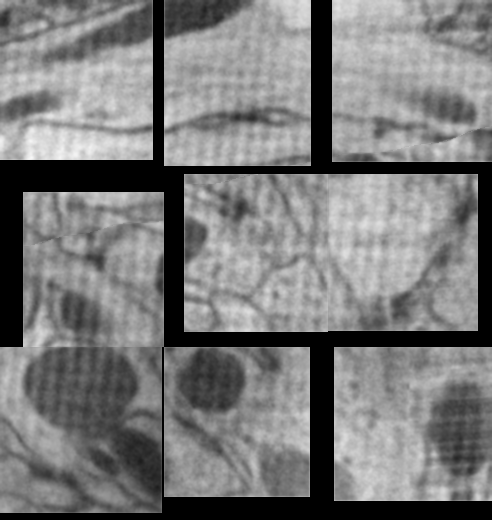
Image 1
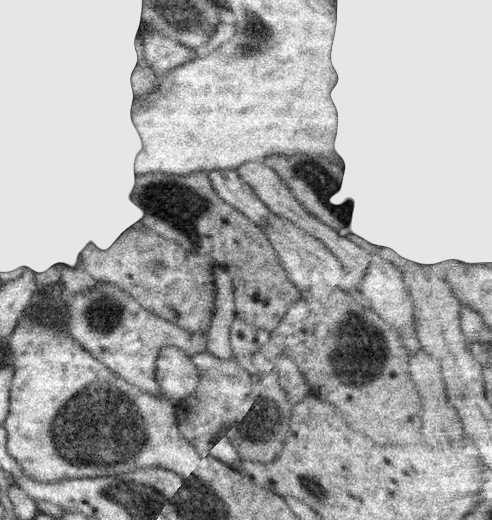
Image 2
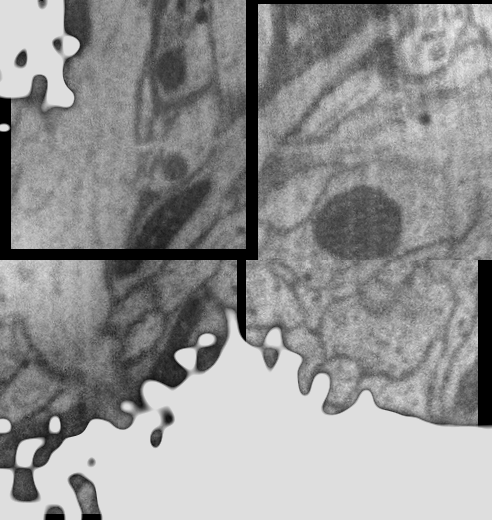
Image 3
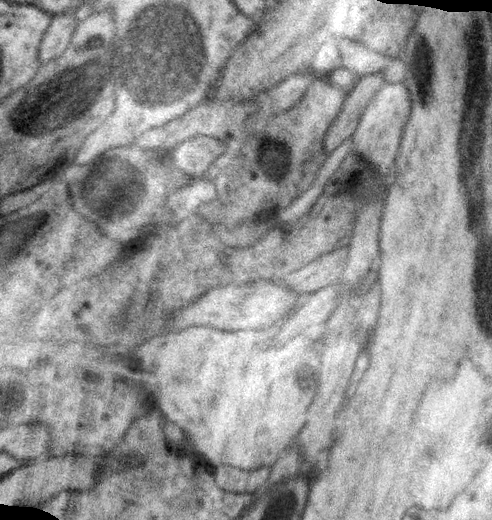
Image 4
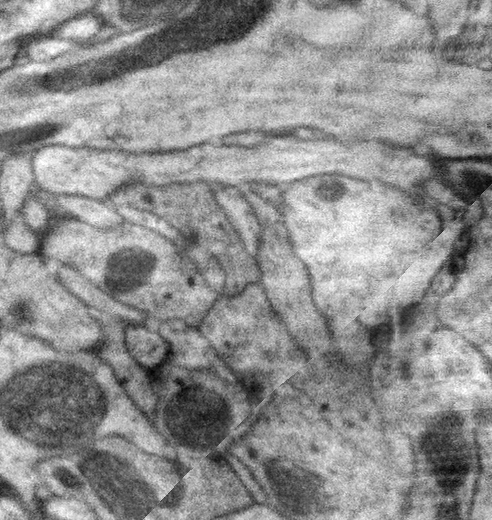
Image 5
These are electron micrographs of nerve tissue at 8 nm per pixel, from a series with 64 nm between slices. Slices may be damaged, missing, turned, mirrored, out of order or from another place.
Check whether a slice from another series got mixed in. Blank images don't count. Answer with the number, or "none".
none

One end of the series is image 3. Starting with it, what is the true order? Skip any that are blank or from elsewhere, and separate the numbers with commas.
3, 2, 4, 5, 1

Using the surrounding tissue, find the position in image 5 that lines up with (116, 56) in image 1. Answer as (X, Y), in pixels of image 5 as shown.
(136, 77)

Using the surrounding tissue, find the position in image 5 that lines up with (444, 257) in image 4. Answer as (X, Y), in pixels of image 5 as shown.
(186, 79)

